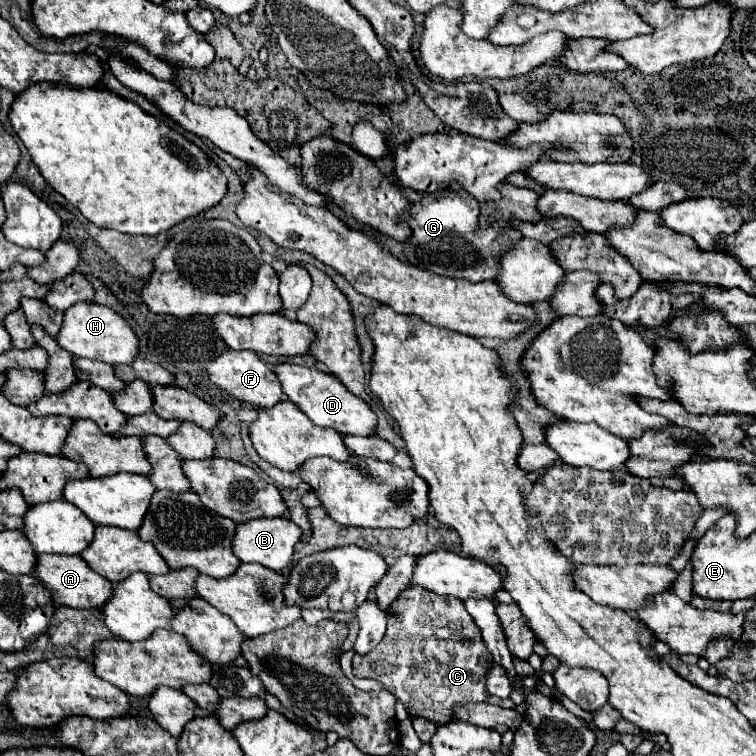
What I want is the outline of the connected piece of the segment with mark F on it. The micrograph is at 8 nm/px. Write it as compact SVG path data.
M226 351L226 353L222 353L220 357L216 357L214 361L208 363L208 375L214 385L218 385L220 389L238 397L240 401L252 403L254 407L266 409L266 407L274 407L276 403L286 399L280 379L274 373L274 369L270 365L266 365L262 361L262 357L254 351Z

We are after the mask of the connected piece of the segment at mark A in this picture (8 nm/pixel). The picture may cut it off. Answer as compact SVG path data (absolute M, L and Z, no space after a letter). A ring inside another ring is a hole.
M38 555L38 579L46 589L50 589L56 605L76 609L102 609L112 595L112 583L106 577L94 573L78 555Z

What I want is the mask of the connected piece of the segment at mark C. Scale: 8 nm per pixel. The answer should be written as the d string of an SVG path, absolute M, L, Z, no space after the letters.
M412 585L398 595L398 599L388 609L388 629L380 645L366 655L354 655L352 673L354 677L366 677L380 681L398 701L404 703L412 717L424 717L436 725L446 725L454 721L454 707L468 703L488 703L486 675L492 667L492 653L488 651L476 623L468 617L464 603L460 599L446 599L434 595L424 587Z

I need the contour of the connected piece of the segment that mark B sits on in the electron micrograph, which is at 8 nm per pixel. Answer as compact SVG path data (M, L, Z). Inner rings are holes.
M274 517L274 519L252 519L238 525L238 535L234 535L234 553L244 563L260 563L272 571L284 571L290 567L294 557L294 545L300 541L302 529L296 527L290 519Z

